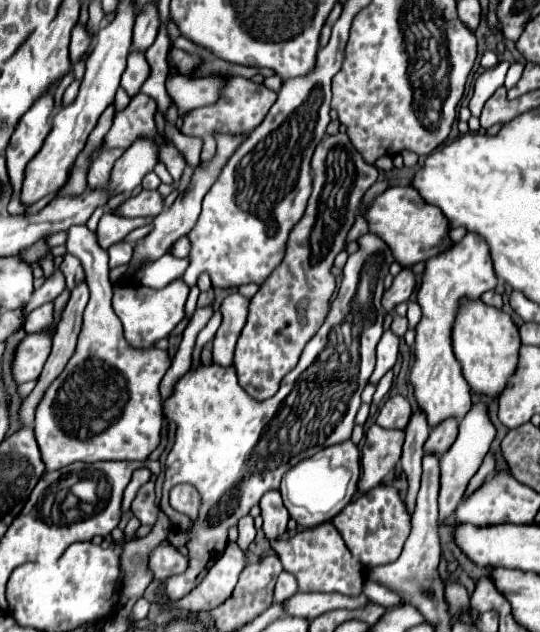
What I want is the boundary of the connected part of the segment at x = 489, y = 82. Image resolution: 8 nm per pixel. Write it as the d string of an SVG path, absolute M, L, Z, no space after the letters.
M502 61L494 69L488 69L488 71L480 73L480 77L476 79L476 85L474 85L474 95L470 99L470 111L472 111L474 117L480 117L480 111L484 107L484 103L500 87L498 79L504 79L508 67L510 67L510 63Z

